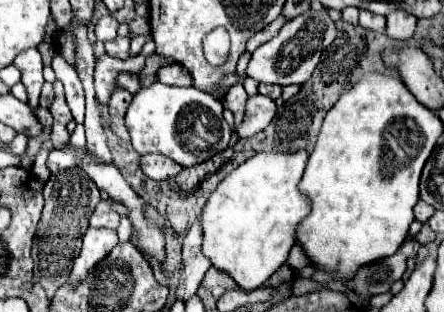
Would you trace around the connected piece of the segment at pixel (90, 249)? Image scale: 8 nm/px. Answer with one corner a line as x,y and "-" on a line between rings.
90,228
84,234
82,250
74,260
68,284
70,286
82,284
86,280
86,276
90,274
90,270
96,268
98,262
102,262
116,244
118,244
116,232
108,232
106,228

